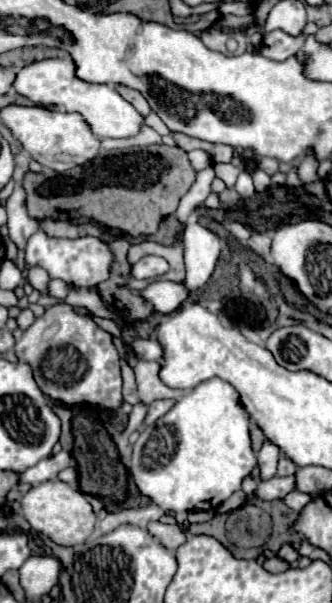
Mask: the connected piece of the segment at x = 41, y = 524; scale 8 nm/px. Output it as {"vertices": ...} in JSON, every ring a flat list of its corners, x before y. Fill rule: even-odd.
{"vertices":[[57,478,31,486,21,498,21,510,35,532,49,536,55,544,61,546,75,546,85,542,91,536,97,520,85,494,81,494,77,488,71,488,69,484]]}

